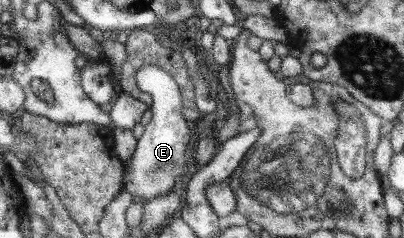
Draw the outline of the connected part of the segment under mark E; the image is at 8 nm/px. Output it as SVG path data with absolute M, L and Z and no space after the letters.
M148 64L136 72L135 80L139 91L150 97L148 108L152 116L142 136L137 140L133 155L124 163L123 191L133 196L134 200L144 202L169 191L179 182L179 176L186 170L186 166L193 166L184 155L190 140L191 125L181 115L179 86L164 70L154 64Z

